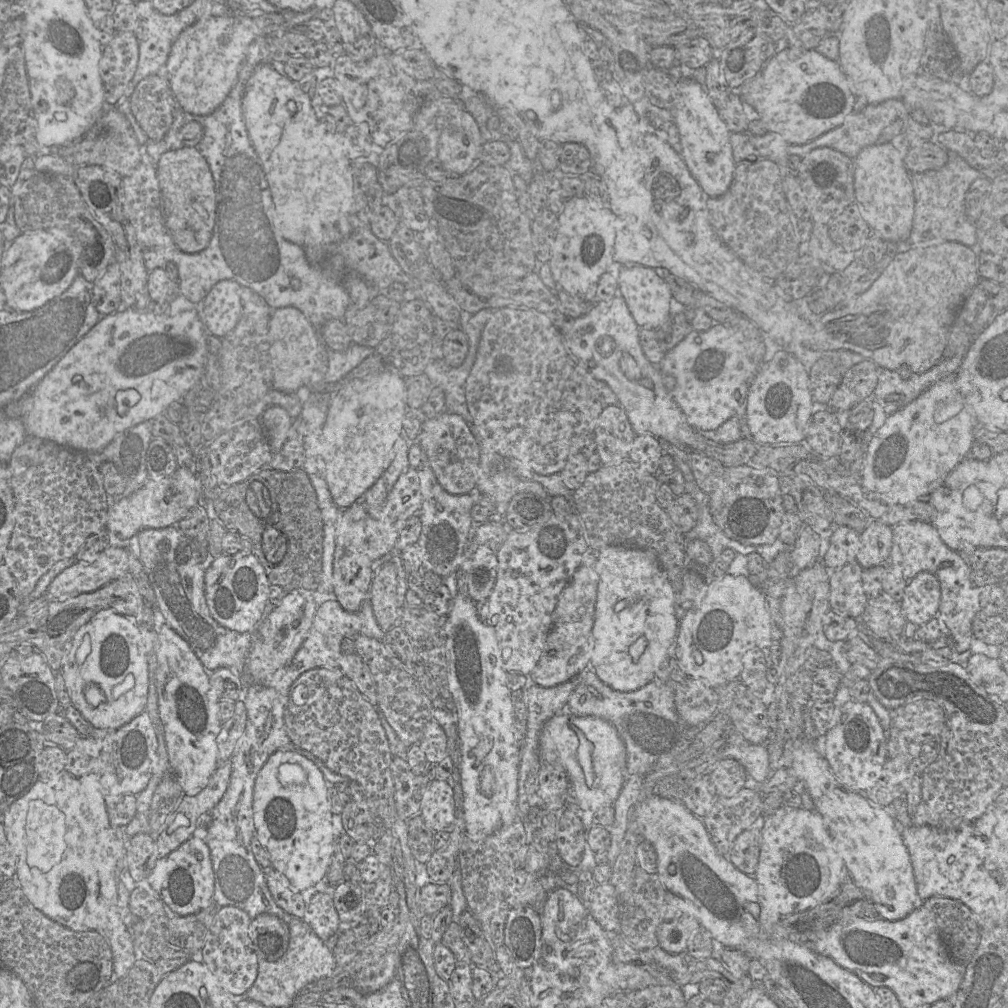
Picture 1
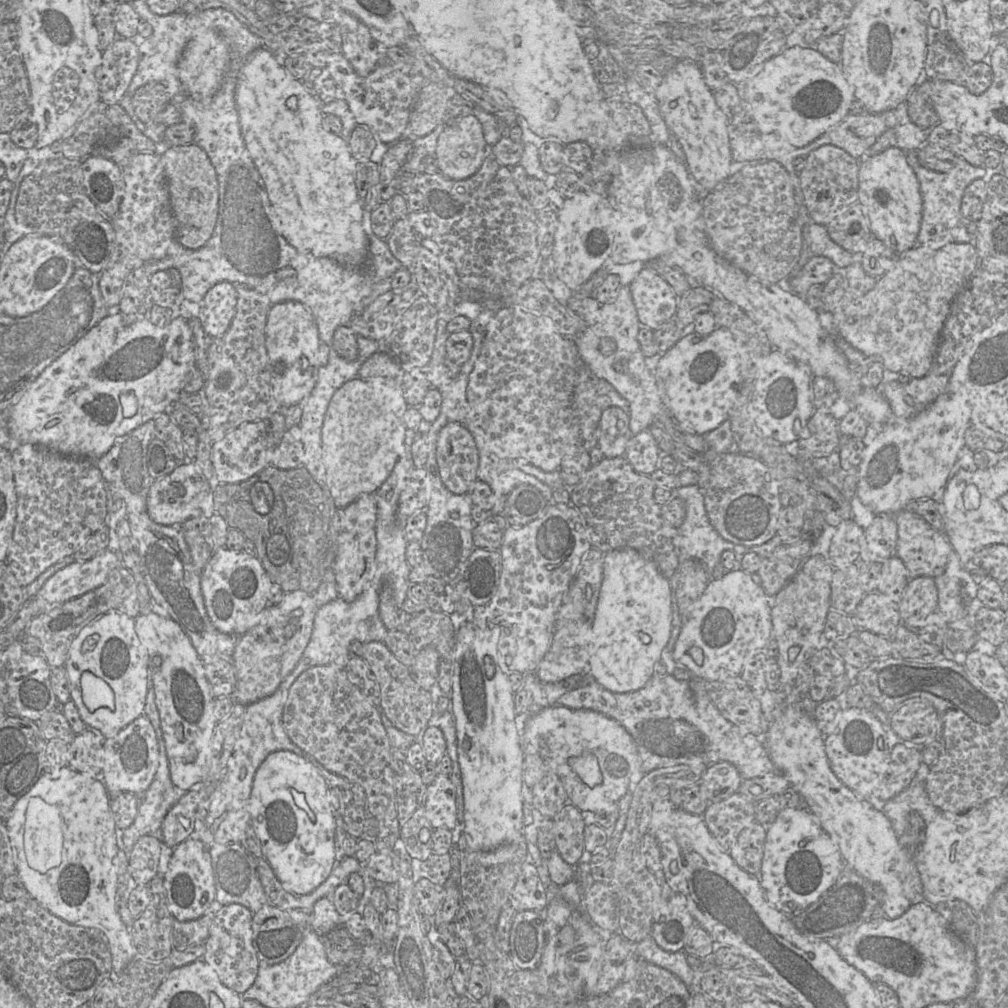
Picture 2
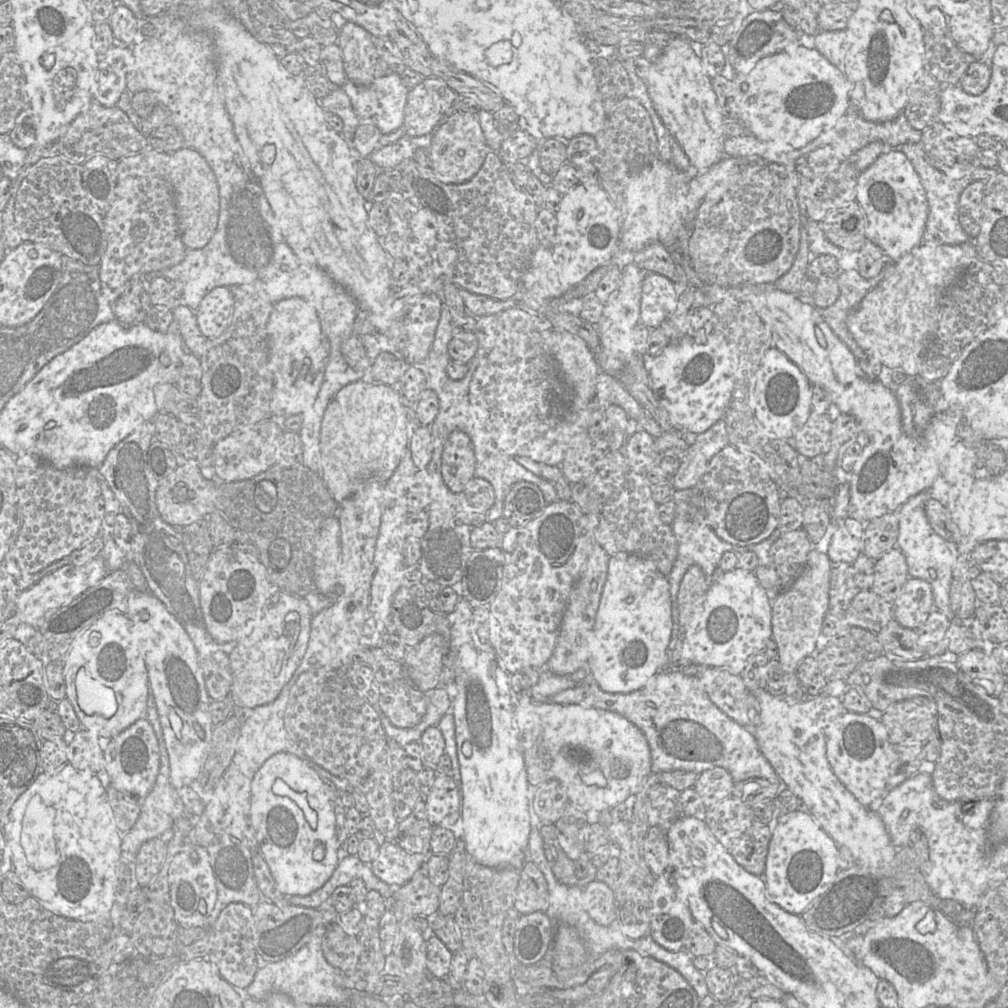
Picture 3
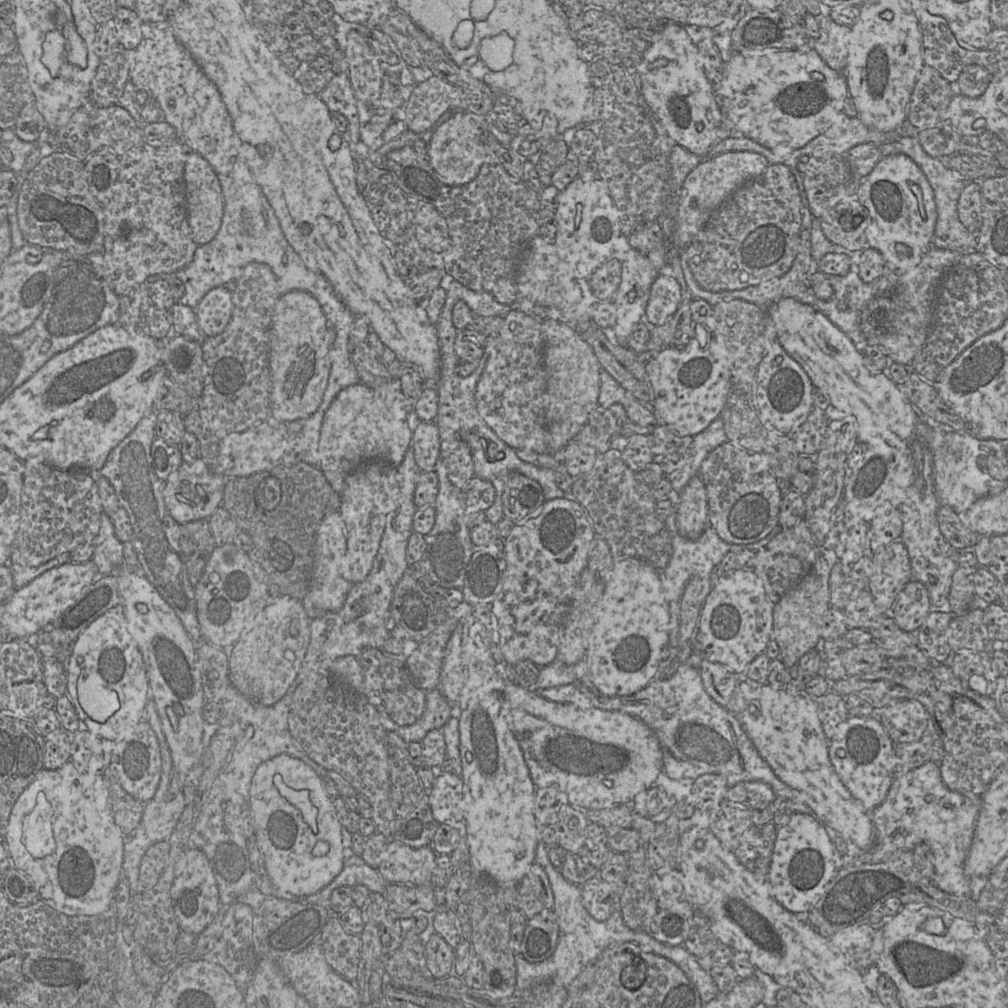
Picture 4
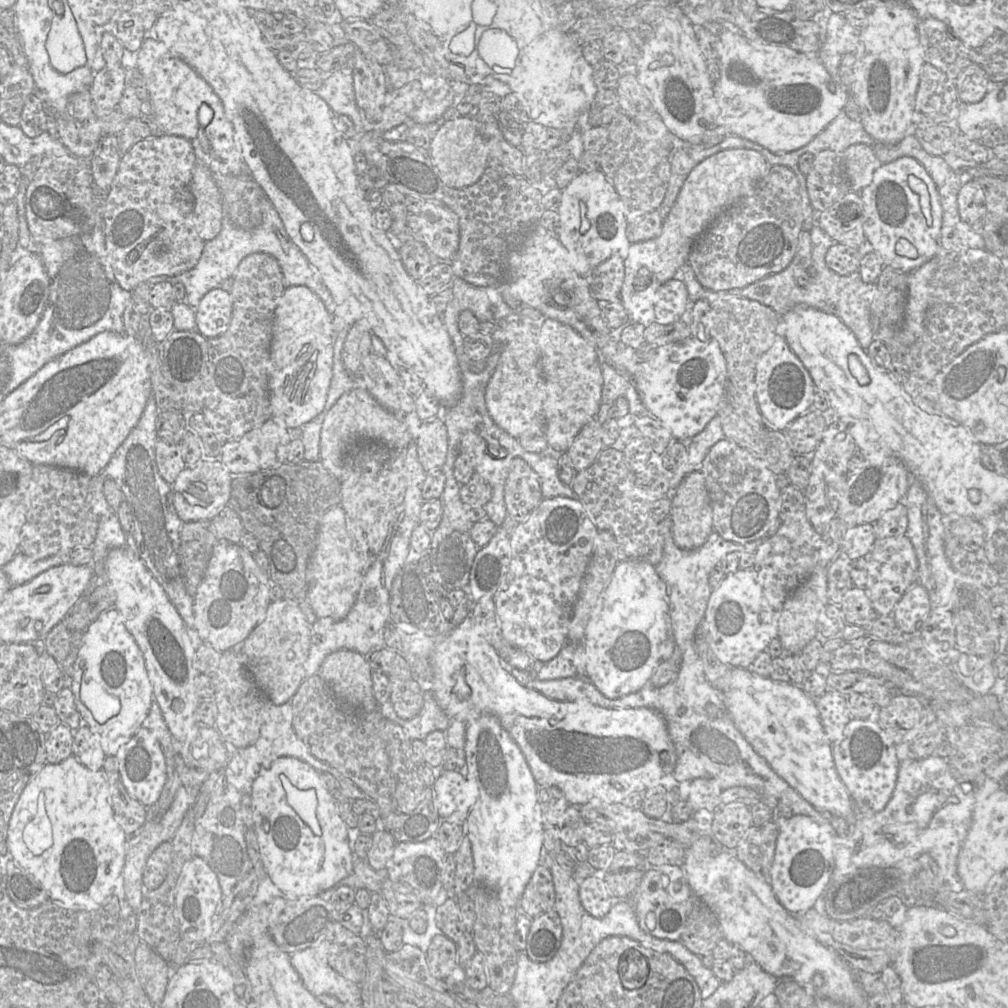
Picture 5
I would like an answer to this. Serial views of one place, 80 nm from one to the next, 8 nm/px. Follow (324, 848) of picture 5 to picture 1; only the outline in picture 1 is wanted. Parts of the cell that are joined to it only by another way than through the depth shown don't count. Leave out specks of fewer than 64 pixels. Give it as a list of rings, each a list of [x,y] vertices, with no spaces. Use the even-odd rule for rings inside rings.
[[[277,750],[259,771],[254,785],[253,821],[255,835],[269,853],[271,867],[288,881],[294,892],[302,893],[325,881],[335,849],[332,811],[328,799],[329,782],[317,765],[292,750]]]

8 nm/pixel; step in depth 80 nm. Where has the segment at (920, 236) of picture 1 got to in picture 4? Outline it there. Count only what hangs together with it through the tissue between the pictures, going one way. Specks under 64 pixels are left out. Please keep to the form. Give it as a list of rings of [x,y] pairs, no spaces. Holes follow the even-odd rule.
[[[905,135],[897,140],[879,145],[881,157],[904,154],[910,157],[923,171],[933,191],[937,207],[937,222],[935,226],[932,246],[936,248],[958,251],[976,250],[977,235],[969,232],[961,223],[958,215],[958,201],[962,190],[969,181],[955,169],[945,165],[942,159],[933,158],[922,148],[916,135]]]

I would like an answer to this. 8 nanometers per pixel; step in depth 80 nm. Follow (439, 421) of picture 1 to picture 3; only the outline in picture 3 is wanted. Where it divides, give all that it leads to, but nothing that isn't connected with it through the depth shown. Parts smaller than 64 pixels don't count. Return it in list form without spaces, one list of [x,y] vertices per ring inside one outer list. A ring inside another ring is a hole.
[[[460,430],[451,432],[441,456],[441,474],[454,493],[463,492],[475,477],[476,458],[470,437]]]

